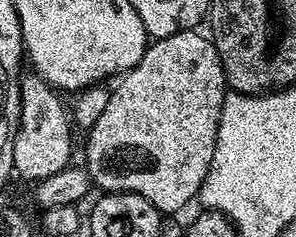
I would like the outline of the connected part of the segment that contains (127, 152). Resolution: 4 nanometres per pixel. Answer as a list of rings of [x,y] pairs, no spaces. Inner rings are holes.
[[[184,30],[175,32],[175,36],[150,41],[141,51],[139,64],[116,79],[117,87],[114,85],[109,91],[103,116],[87,131],[89,143],[85,146],[83,165],[89,172],[90,183],[96,189],[98,186],[98,191],[138,194],[165,216],[176,215],[173,214],[176,210],[183,209],[192,198],[194,201],[200,195],[203,180],[211,168],[227,93],[219,52],[212,37],[202,34],[197,30]]]

